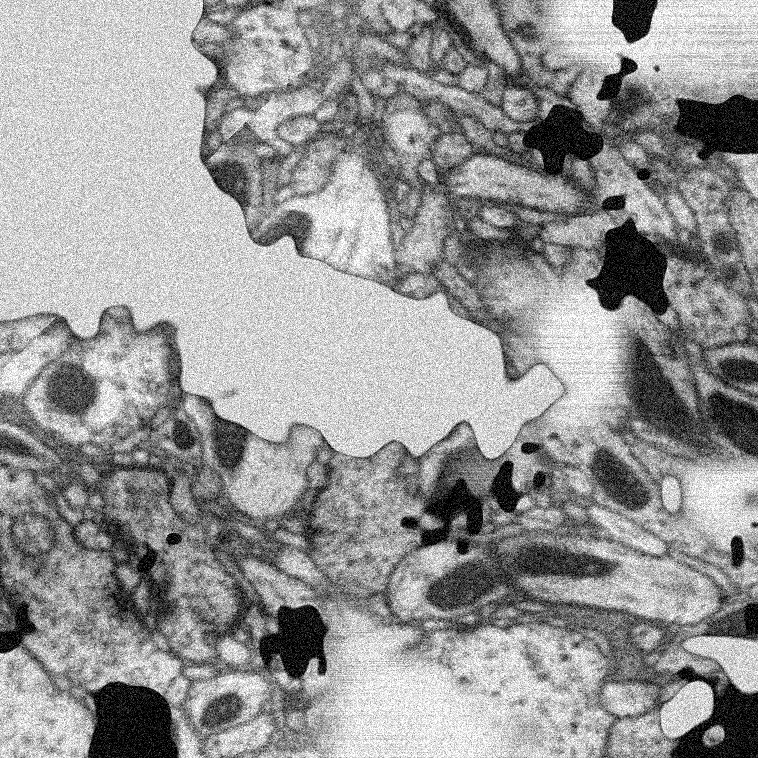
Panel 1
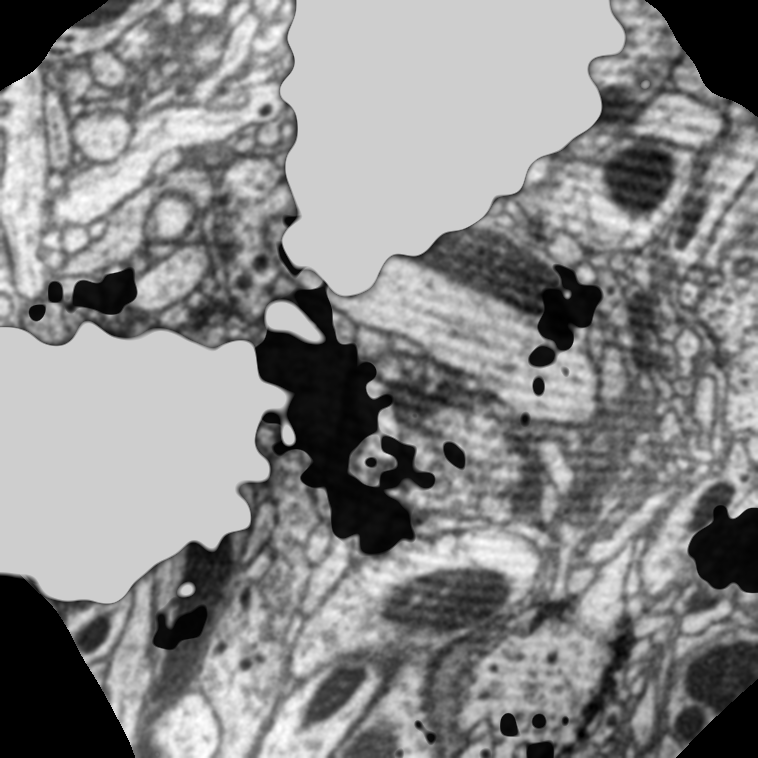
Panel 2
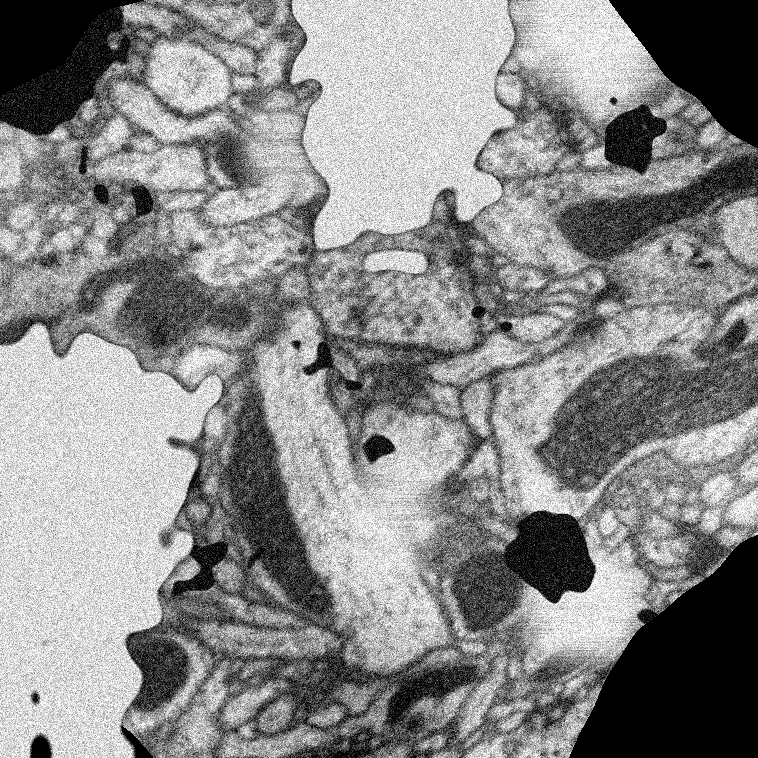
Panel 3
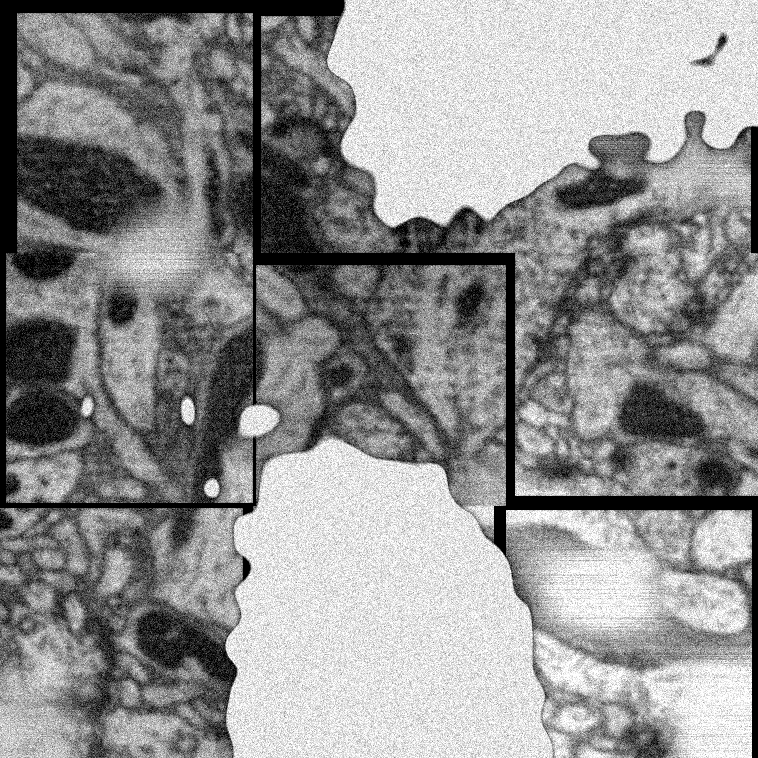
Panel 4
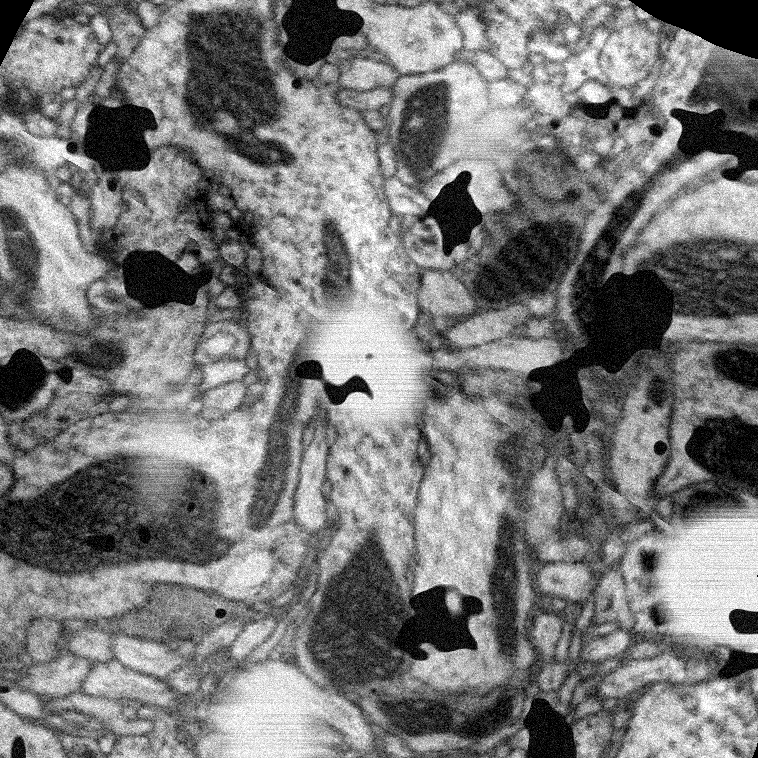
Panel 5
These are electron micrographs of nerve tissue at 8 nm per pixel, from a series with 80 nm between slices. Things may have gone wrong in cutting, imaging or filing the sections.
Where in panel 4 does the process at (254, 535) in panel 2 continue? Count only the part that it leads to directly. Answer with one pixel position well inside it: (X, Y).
(552, 391)

